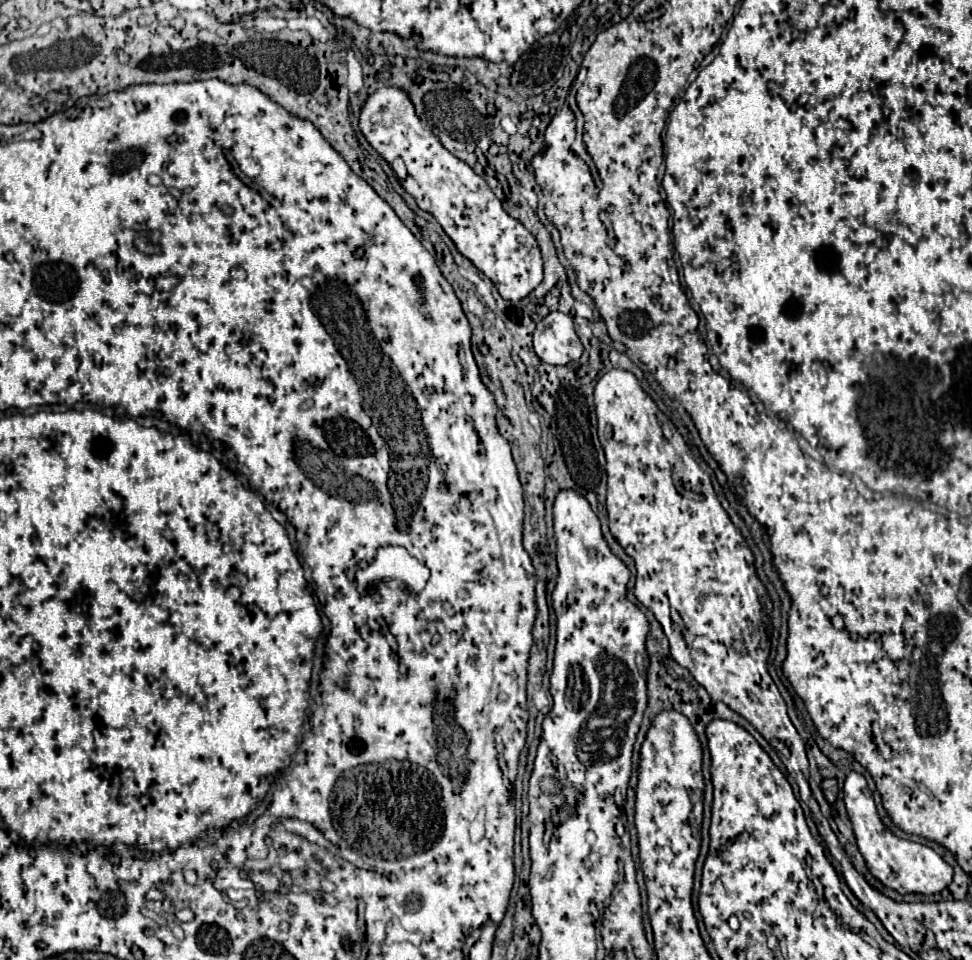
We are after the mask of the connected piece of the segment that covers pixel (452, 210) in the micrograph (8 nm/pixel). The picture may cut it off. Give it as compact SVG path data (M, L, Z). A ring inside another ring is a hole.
M384 86L372 92L362 104L358 126L368 144L386 162L392 162L396 156L404 158L408 168L406 180L410 182L404 182L406 192L410 192L422 210L438 220L460 254L494 282L502 298L516 302L540 284L542 254L536 238L502 208L502 202L494 196L484 178L452 156L440 144L438 136L422 128L406 90Z

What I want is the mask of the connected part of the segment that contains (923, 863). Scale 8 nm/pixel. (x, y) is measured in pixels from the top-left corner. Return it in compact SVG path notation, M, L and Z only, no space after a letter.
M850 772L844 782L844 804L854 826L858 848L870 868L870 872L888 888L900 894L936 894L942 892L954 878L954 868L932 848L894 836L880 820L872 796L866 792L866 778L858 772Z

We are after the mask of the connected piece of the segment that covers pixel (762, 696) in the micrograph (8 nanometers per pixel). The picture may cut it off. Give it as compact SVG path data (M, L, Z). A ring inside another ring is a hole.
M612 368L606 372L594 388L594 402L598 416L598 438L606 454L608 526L612 536L636 564L634 596L662 624L664 634L670 640L672 658L686 668L694 680L706 688L708 694L712 694L712 700L720 700L744 716L770 744L774 744L784 760L784 748L798 748L794 742L798 732L788 718L782 694L768 674L768 640L772 628L760 622L760 600L756 596L752 550L718 502L710 476L698 466L680 432L672 426L672 436L664 436L664 422L668 418L642 390L632 372L622 368ZM672 474L680 478L682 490L672 480ZM698 620L704 620L704 624L698 626ZM758 630L764 630L766 638L760 638Z

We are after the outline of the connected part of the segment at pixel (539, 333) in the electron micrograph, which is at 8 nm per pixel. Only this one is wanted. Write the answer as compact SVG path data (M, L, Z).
M550 312L536 324L534 350L546 364L562 366L582 356L582 342L574 332L572 318L562 312Z

